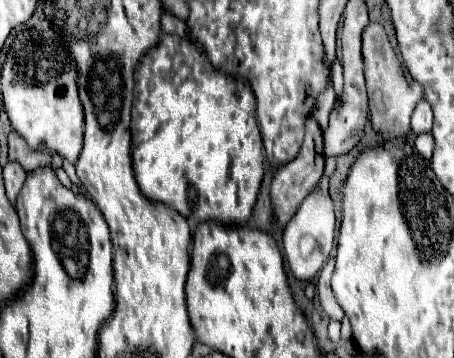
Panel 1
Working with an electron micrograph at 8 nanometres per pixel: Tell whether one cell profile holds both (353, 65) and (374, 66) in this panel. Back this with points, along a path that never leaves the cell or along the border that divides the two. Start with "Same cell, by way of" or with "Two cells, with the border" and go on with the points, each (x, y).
Two cells, with the border (362, 44), (364, 75), (366, 78), (366, 91), (368, 94), (368, 105), (370, 108), (369, 120)

